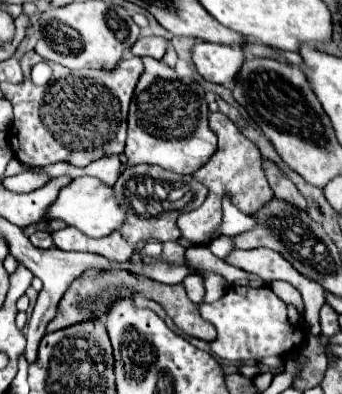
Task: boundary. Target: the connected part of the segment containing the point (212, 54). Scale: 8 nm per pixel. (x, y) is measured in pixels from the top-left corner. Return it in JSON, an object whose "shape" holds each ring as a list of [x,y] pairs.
{"shape":[[[198,41],[192,47],[192,61],[196,65],[196,71],[212,83],[232,83],[240,69],[240,59],[244,59],[240,47],[216,45],[206,41]]]}

